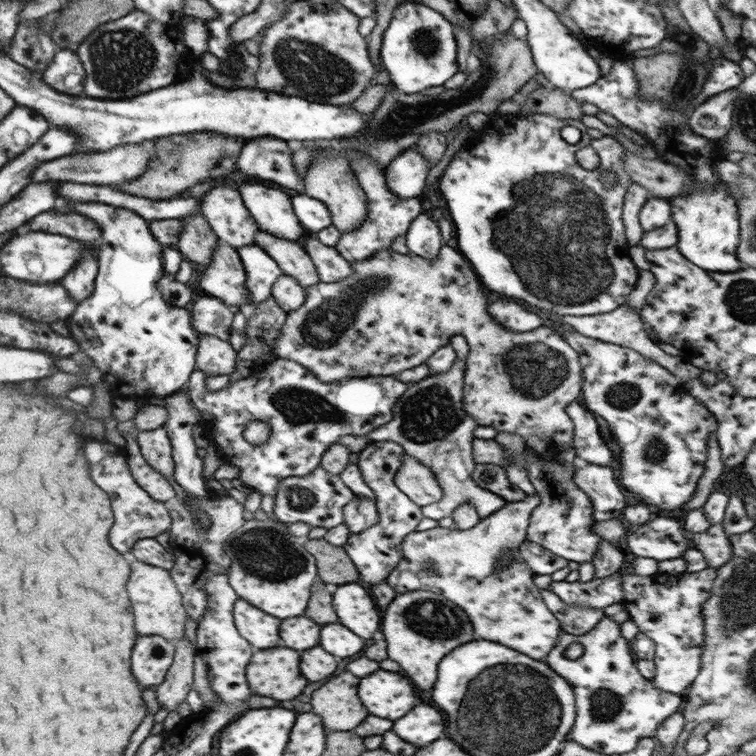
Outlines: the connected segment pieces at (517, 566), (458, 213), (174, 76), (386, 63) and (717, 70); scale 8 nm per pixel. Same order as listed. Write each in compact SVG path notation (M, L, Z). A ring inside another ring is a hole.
M534 493L522 501L507 503L468 530L438 526L407 534L402 542L404 558L387 581L396 594L418 590L441 594L470 616L480 638L502 642L530 658L546 658L563 632L559 620L548 610L528 564L517 558L505 566L500 563L504 555L527 540L529 520L539 503L538 493Z
M494 113L494 120L487 123L480 133L475 134L475 138L471 139L471 144L467 148L461 148L449 162L448 166L443 170L443 174L438 178L438 192L447 200L449 212L452 216L451 223L456 232L456 239L458 240L457 249L462 252L462 255L476 271L480 277L482 286L488 291L493 291L498 295L510 296L516 300L524 300L532 306L550 310L554 314L560 316L592 316L595 314L612 312L620 305L626 303L628 295L634 291L638 283L639 273L633 261L630 259L631 247L626 241L626 232L623 223L623 204L626 191L633 183L630 175L626 172L623 158L625 158L625 148L610 135L604 135L600 139L592 139L588 133L587 128L580 122L580 119L559 119L548 114L500 114ZM564 126L576 126L581 132L581 139L576 144L569 144L562 139L560 130ZM584 146L592 146L600 158L598 166L593 170L583 168L578 161L576 161L576 151ZM606 171L614 171L618 175L618 182L613 184L611 188L603 186L600 177Z
M137 9L123 18L101 24L79 43L75 53L86 73L84 91L88 97L97 99L124 100L138 97L142 93L146 94L188 78L192 69L199 66L193 52L183 43L183 37L177 25L156 22L150 15Z
M400 3L392 13L390 24L383 34L380 61L389 74L391 84L406 94L423 92L434 86L443 86L458 69L454 26L437 10L422 3Z
M718 55L708 79L696 98L682 108L664 106L657 98L641 98L636 72L630 64L615 61L612 71L602 75L593 85L583 89L567 91L578 102L594 103L601 112L608 112L632 130L641 133L659 154L659 158L681 168L695 180L695 188L687 194L675 196L669 201L672 208L671 221L676 223L678 242L675 245L690 263L710 272L736 272L742 268L736 256L740 242L739 208L735 197L718 176L717 162L726 160L721 154L721 139L698 136L690 130L687 120L692 110L707 98L738 87L745 79L739 63Z

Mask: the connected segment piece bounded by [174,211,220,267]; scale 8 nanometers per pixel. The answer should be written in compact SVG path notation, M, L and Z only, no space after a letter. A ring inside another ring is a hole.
M199 211L192 216L180 219L184 222L184 231L180 233L176 248L189 262L203 264L205 267L211 263L214 249L220 244L219 239L210 229L206 218Z

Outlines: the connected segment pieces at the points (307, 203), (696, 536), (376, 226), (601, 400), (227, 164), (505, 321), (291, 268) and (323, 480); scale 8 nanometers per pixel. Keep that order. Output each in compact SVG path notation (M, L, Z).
M302 192L291 197L291 201L296 218L307 232L317 234L332 224L328 207L318 199Z
M722 523L710 525L705 532L693 533L692 542L694 548L704 555L710 568L717 569L726 564L731 557L731 542Z
M347 150L347 153L353 158L350 168L367 196L366 221L360 224L360 227L356 227L354 231L344 233L335 246L335 250L342 258L352 262L365 260L374 257L374 254L382 250L391 249L394 239L398 239L402 235L405 236L410 223L420 214L422 201L420 197L400 198L396 196L386 186L385 167L370 158L368 154L365 154L365 151Z
M573 330L564 334L565 341L575 350L579 356L579 364L582 372L582 396L580 397L583 405L594 414L599 414L608 422L611 433L616 438L617 443L620 445L620 486L625 493L633 493L640 500L644 501L644 504L654 505L661 510L676 510L682 508L684 504L693 498L697 489L699 478L705 469L705 462L707 459L707 438L712 434L716 434L715 430L718 428L718 421L716 417L704 406L699 399L696 399L689 393L683 383L677 376L670 374L670 372L660 364L638 354L635 350L626 348L624 346L618 346L610 342L602 342L600 340L594 340L588 338L578 331Z
M212 131L175 134L154 141L155 155L148 161L141 176L112 187L126 194L143 196L150 200L168 200L192 188L198 182L224 179L224 176L233 172L242 147L247 142L246 139L227 137Z
M504 298L488 305L487 311L498 324L512 332L528 332L542 326L542 320L536 314L532 314L532 312L524 310L522 306L508 302Z
M258 230L254 237L254 245L262 248L272 260L276 261L286 275L295 278L303 290L308 290L320 281L318 271L302 244Z
M319 466L306 476L286 477L278 483L274 518L288 524L305 522L312 527L329 529L344 522L343 508L354 496L338 474L330 474Z

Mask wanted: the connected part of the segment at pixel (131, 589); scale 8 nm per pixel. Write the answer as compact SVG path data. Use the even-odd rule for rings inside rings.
M135 558L132 559L130 566L132 566L132 574L128 580L128 594L130 600L134 602L132 608L138 636L158 635L168 641L177 642L179 638L184 637L184 623L188 614L169 571L140 562Z

